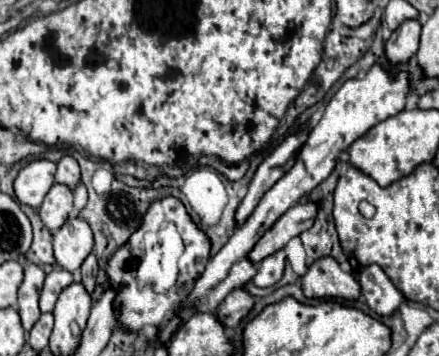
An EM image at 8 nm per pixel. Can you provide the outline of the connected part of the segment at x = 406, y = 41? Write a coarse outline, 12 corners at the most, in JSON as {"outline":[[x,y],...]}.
{"outline":[[404,21],[386,41],[392,63],[404,63],[418,51],[422,23]]}

